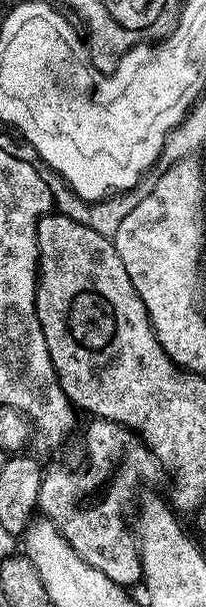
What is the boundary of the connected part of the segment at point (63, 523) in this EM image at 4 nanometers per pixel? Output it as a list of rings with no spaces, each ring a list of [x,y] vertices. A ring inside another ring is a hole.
[[[91,419],[88,422],[87,430],[83,433],[83,462],[80,465],[55,465],[44,472],[38,512],[58,527],[69,547],[73,547],[73,551],[81,555],[85,563],[109,575],[113,583],[124,587],[138,586],[143,580],[143,564],[139,562],[139,546],[129,521],[127,525],[123,505],[134,499],[142,481],[151,481],[161,473],[161,466],[134,430],[116,421]]]

